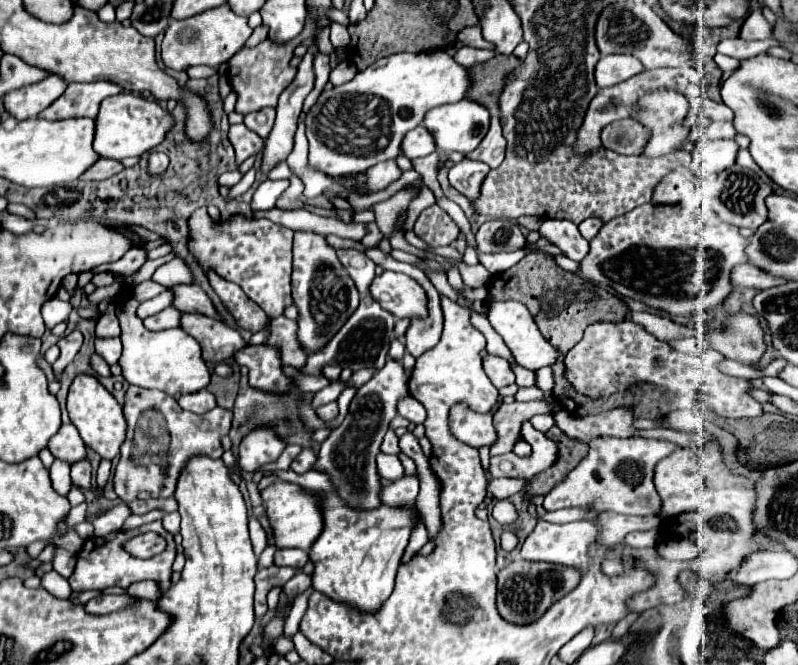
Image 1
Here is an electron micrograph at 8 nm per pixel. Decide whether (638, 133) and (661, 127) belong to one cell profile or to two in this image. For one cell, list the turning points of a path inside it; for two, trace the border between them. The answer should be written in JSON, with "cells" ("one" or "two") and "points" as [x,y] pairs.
{"cells":"two","points":[[633,117],[633,119],[638,120],[638,122],[641,122],[651,130],[651,138],[644,148],[643,155]]}

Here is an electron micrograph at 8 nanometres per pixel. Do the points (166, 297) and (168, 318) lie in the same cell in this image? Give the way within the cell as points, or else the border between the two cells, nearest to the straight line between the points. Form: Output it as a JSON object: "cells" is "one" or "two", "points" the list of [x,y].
{"cells":"two","points":[[143,320],[149,318],[150,316],[154,316],[154,314],[158,314],[158,312],[162,312],[162,310],[165,310],[166,308],[173,305]]}

